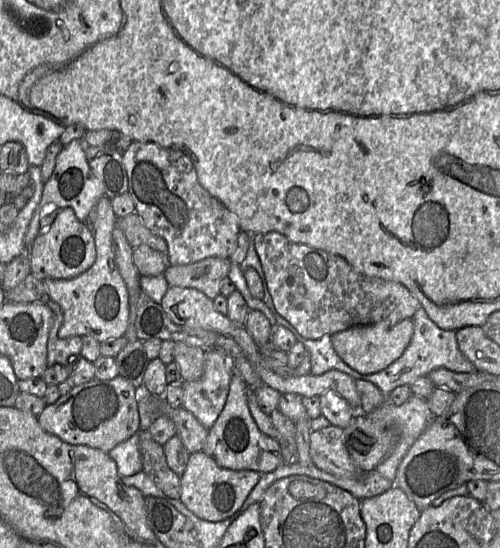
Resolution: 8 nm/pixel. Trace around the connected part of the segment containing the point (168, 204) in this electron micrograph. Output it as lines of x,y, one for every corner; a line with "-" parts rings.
131,141
122,157
135,213
165,240
169,265
188,265
209,257
229,259
241,232
238,220
200,185
188,153
153,142

